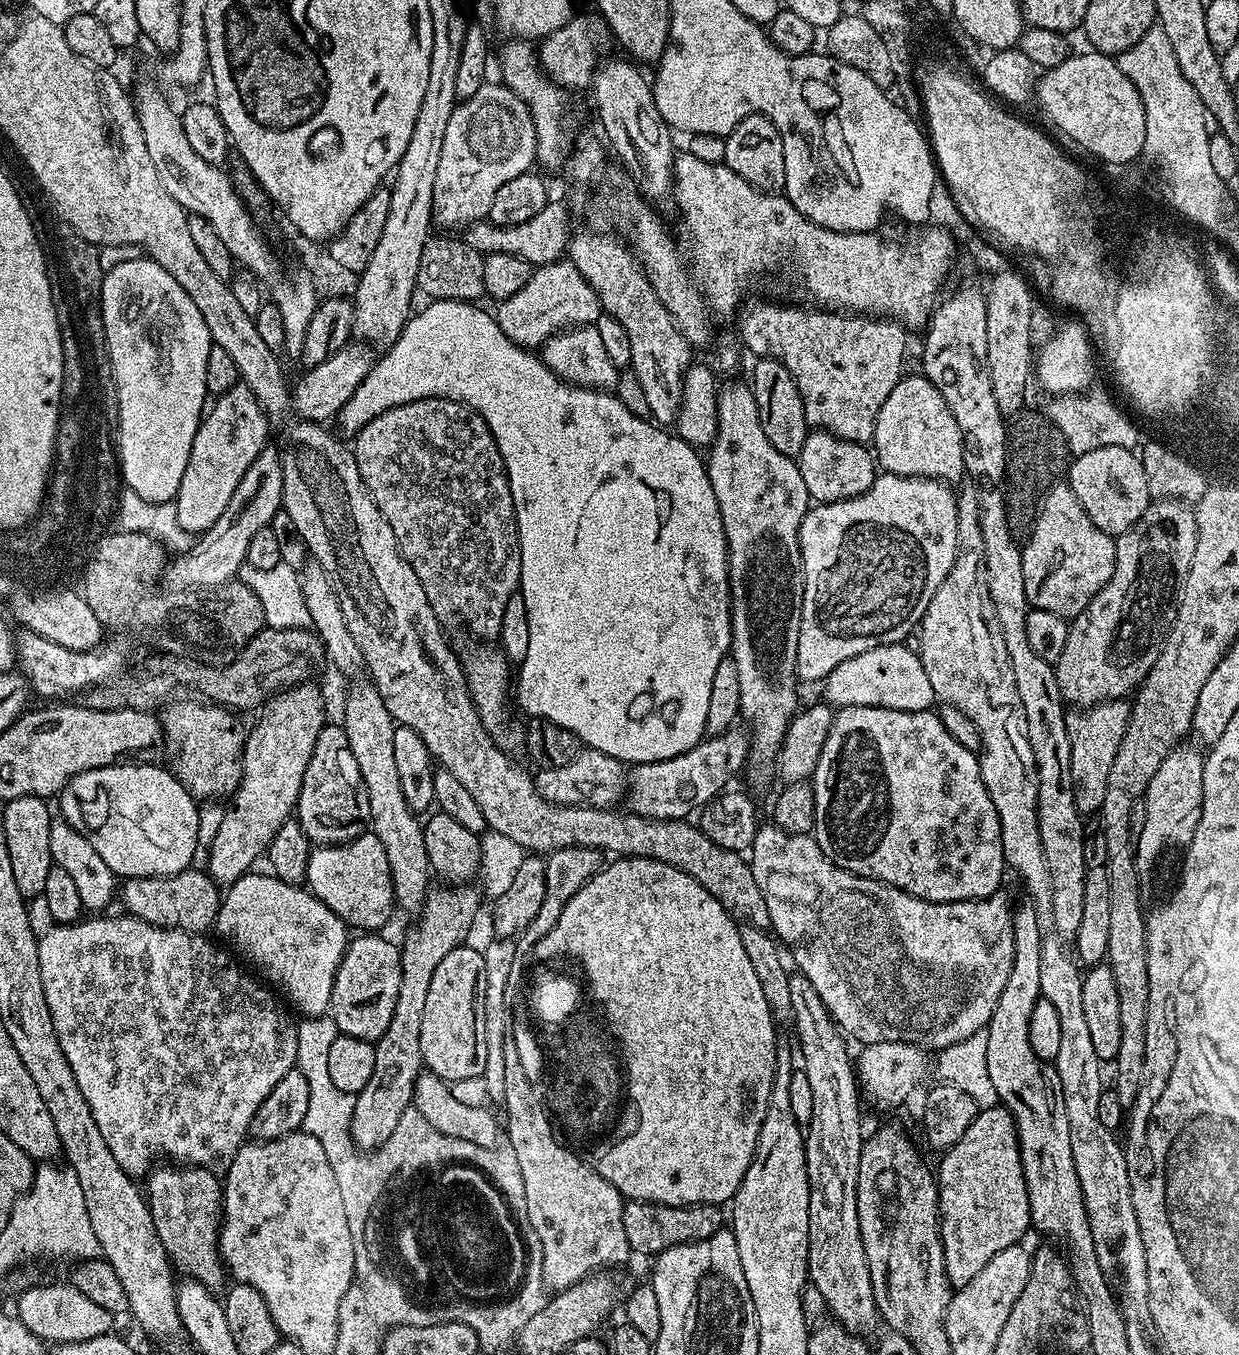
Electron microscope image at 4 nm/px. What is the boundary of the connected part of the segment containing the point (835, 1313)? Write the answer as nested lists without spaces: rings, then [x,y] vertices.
[[[802,974],[789,975],[791,1023],[800,1039],[798,1056],[804,1059],[804,1076],[812,1095],[812,1117],[806,1120],[804,1149],[810,1182],[808,1227],[809,1283],[821,1291],[833,1319],[859,1336],[880,1324],[873,1296],[869,1262],[858,1226],[858,1166],[866,1132],[860,1129],[860,1096],[853,1057],[848,1057],[846,1037],[826,1010],[818,990]]]

